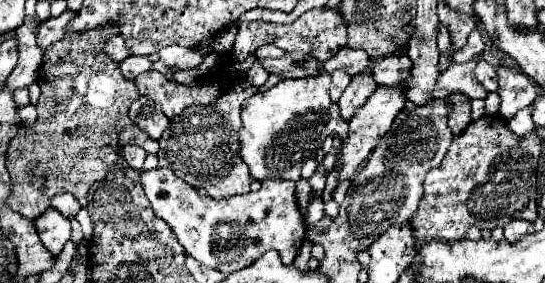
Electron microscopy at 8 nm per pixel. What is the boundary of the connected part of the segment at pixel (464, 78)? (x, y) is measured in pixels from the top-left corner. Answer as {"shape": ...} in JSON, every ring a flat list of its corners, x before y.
{"shape":[[479,55,479,57,475,57,475,59,467,61,467,63,451,65,445,73,439,75,433,97,445,97,445,95,449,95,453,91,461,91,469,99,485,99,489,91,473,75,473,71,475,71,475,67,477,67,477,63,481,59,483,57]]}

